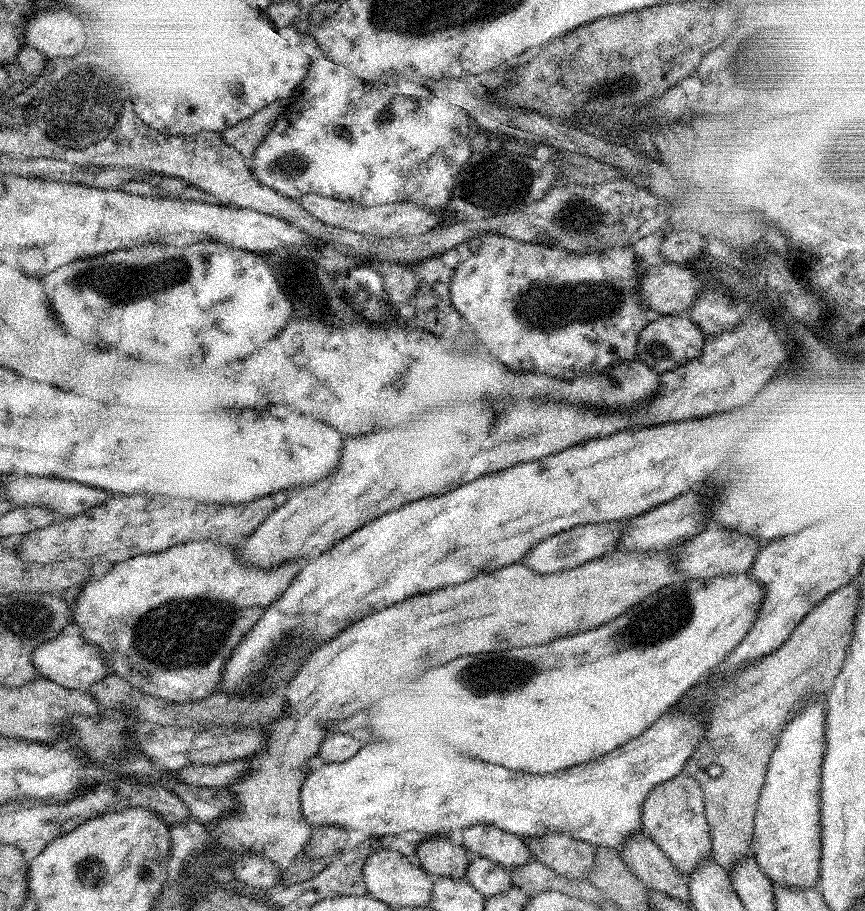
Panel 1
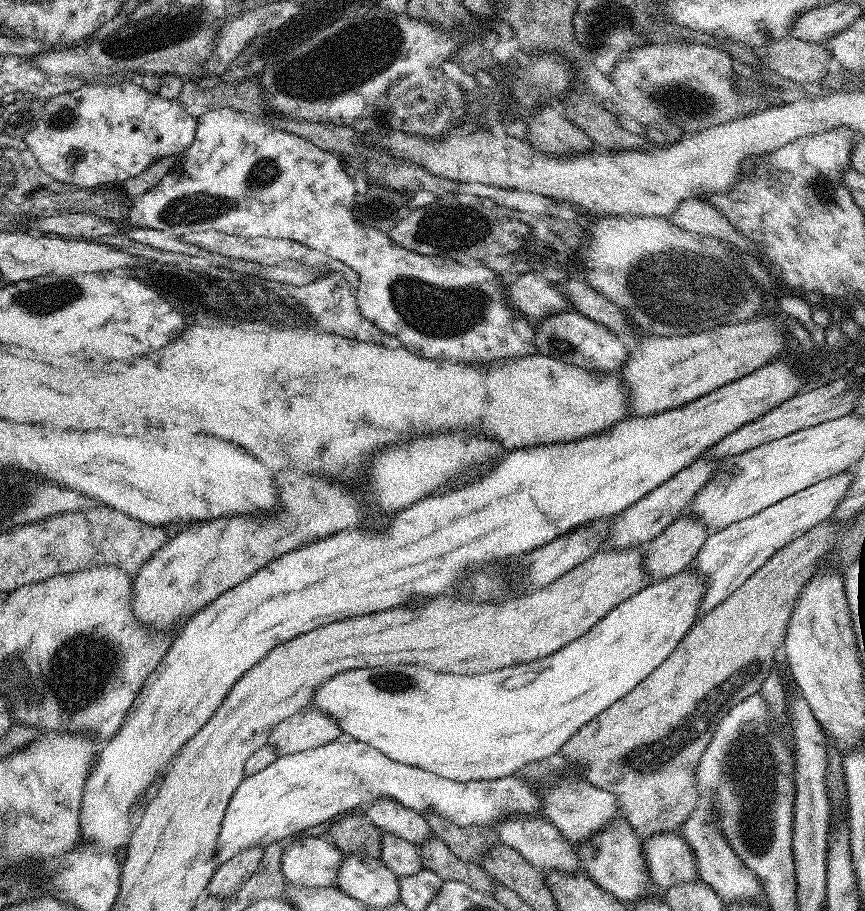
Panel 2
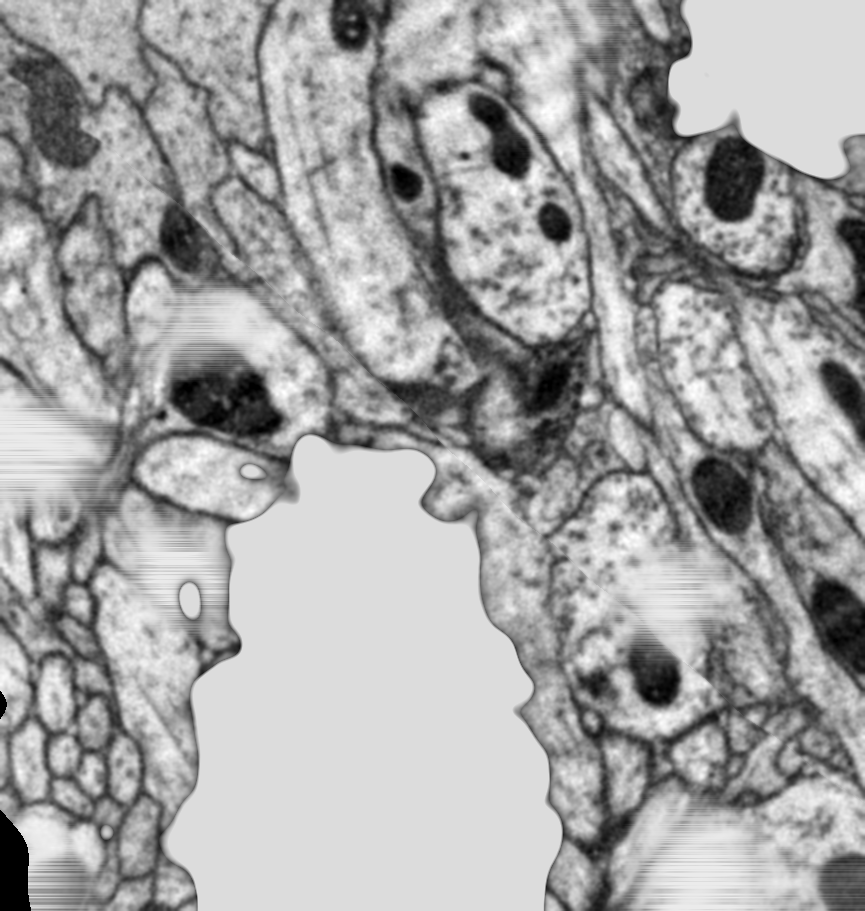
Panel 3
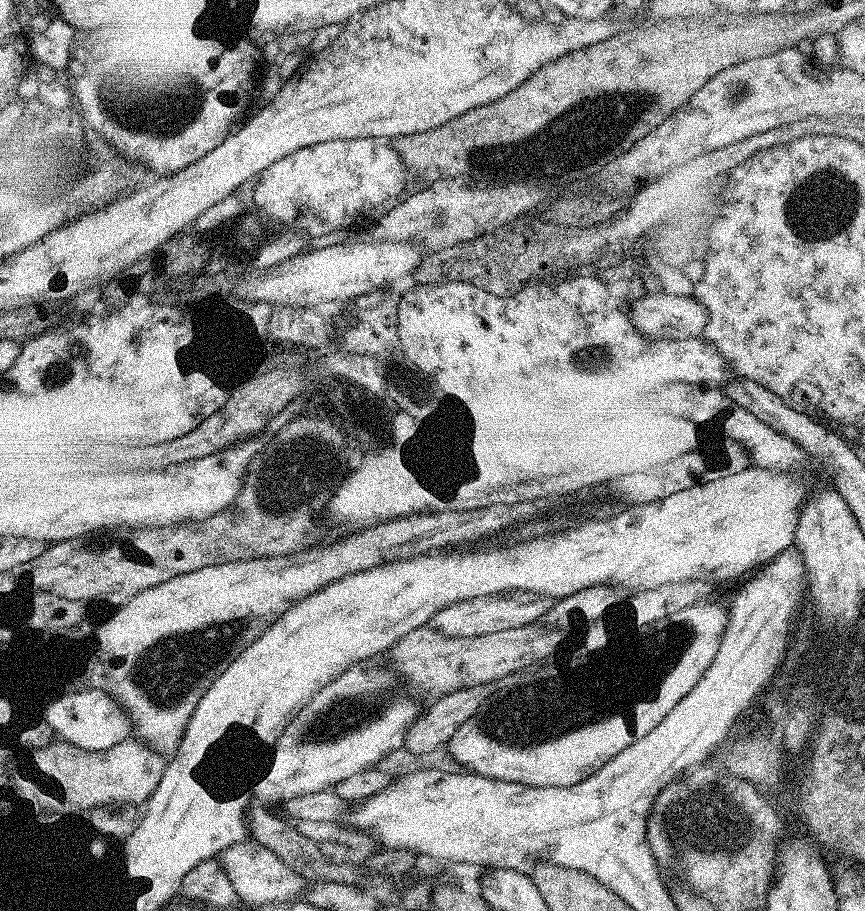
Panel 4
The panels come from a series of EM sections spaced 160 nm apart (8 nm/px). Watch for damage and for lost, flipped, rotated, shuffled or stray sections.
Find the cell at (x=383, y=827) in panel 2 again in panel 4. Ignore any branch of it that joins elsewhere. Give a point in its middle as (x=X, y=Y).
(x=504, y=890)

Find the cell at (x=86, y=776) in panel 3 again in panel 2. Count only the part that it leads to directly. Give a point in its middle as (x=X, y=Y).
(x=400, y=857)

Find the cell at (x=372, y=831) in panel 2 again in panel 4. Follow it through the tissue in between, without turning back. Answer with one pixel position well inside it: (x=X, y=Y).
(x=457, y=905)

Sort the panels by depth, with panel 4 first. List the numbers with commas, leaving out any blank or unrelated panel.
4, 3, 1, 2

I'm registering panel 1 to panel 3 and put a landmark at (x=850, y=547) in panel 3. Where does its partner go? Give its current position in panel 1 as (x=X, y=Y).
(x=543, y=60)

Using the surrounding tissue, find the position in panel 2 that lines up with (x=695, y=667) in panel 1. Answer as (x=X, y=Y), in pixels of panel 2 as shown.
(x=625, y=679)

